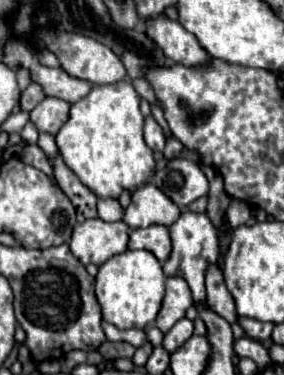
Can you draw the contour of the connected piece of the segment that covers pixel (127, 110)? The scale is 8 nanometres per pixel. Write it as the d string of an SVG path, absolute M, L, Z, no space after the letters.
M126 80L92 86L92 90L70 106L66 124L56 134L56 144L64 164L98 198L118 198L122 190L142 186L154 174L154 152L142 138L140 96Z

